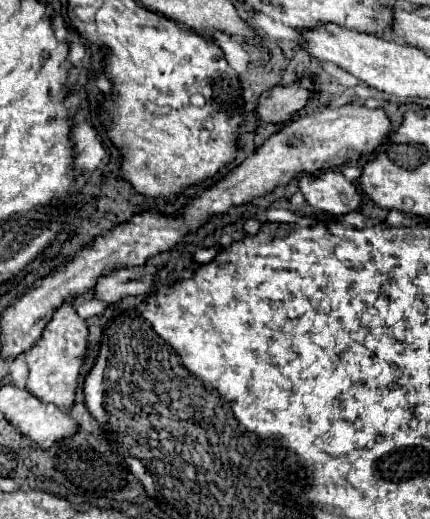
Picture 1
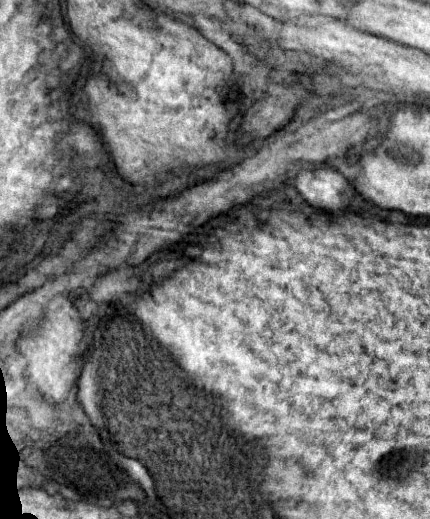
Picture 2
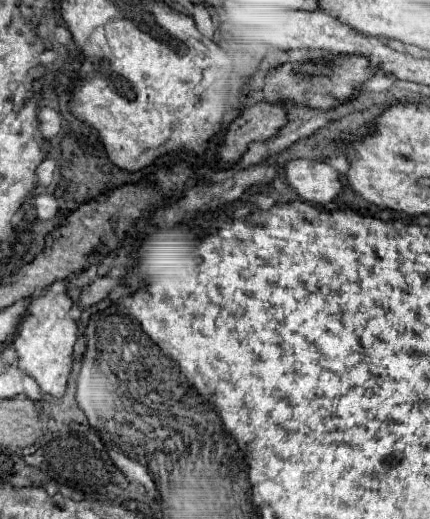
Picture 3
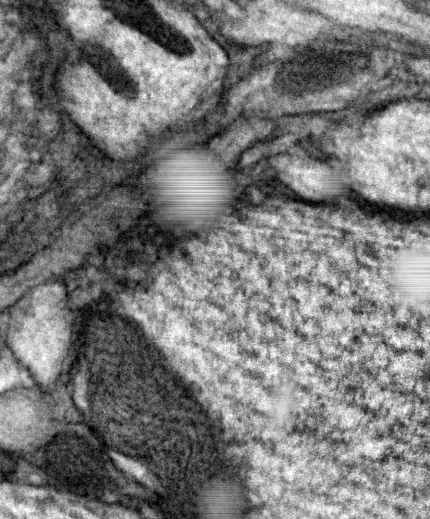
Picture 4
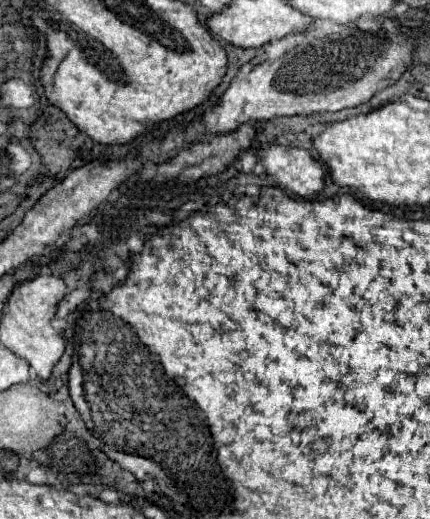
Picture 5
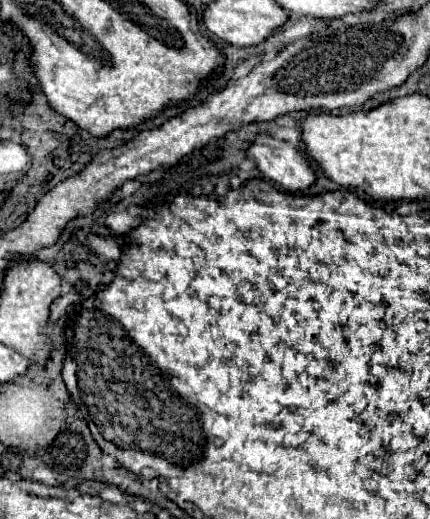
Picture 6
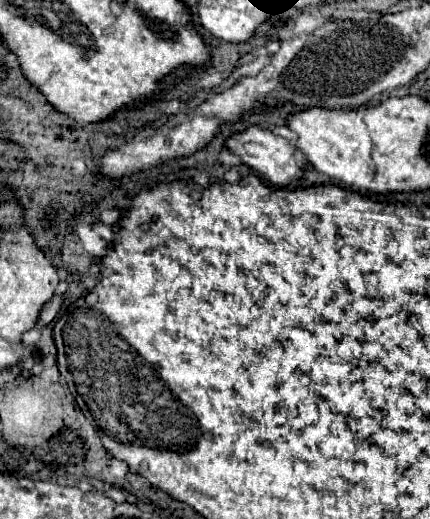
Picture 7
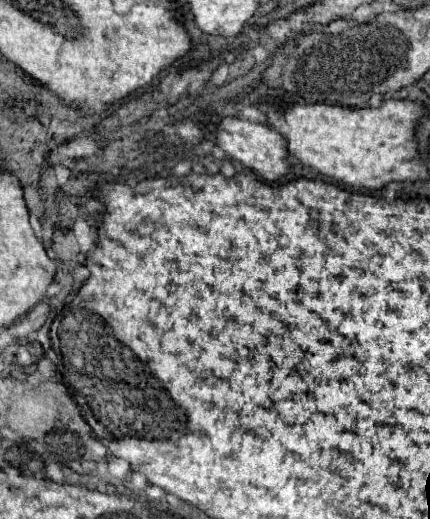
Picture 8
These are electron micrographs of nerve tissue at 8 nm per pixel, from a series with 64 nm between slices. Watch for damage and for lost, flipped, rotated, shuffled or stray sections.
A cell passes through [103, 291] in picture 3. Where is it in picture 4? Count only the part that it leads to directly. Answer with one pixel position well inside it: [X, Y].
[78, 300]

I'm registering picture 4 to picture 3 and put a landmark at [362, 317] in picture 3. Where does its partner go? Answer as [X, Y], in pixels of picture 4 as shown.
[362, 317]

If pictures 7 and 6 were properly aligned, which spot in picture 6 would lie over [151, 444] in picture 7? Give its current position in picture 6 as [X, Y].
[151, 444]

